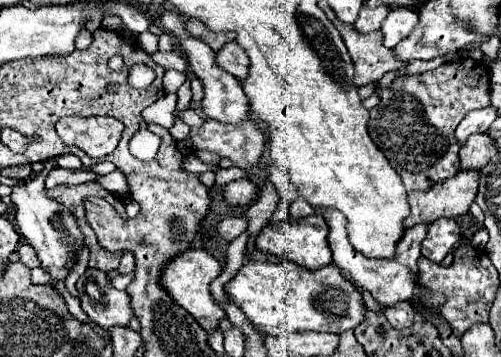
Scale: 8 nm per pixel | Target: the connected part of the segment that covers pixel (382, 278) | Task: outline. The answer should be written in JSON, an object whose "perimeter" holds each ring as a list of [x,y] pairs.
{"perimeter":[[[323,210],[323,216],[327,220],[329,226],[329,246],[333,252],[333,262],[351,276],[353,282],[357,282],[361,288],[369,290],[371,296],[383,306],[383,308],[391,308],[401,300],[411,300],[415,296],[415,278],[417,278],[417,260],[421,256],[421,242],[427,234],[429,224],[417,224],[405,230],[403,240],[397,244],[397,252],[395,258],[391,260],[371,260],[365,258],[363,254],[357,254],[357,250],[353,250],[353,246],[349,246],[347,240],[347,230],[345,230],[345,216],[339,210]]]}

